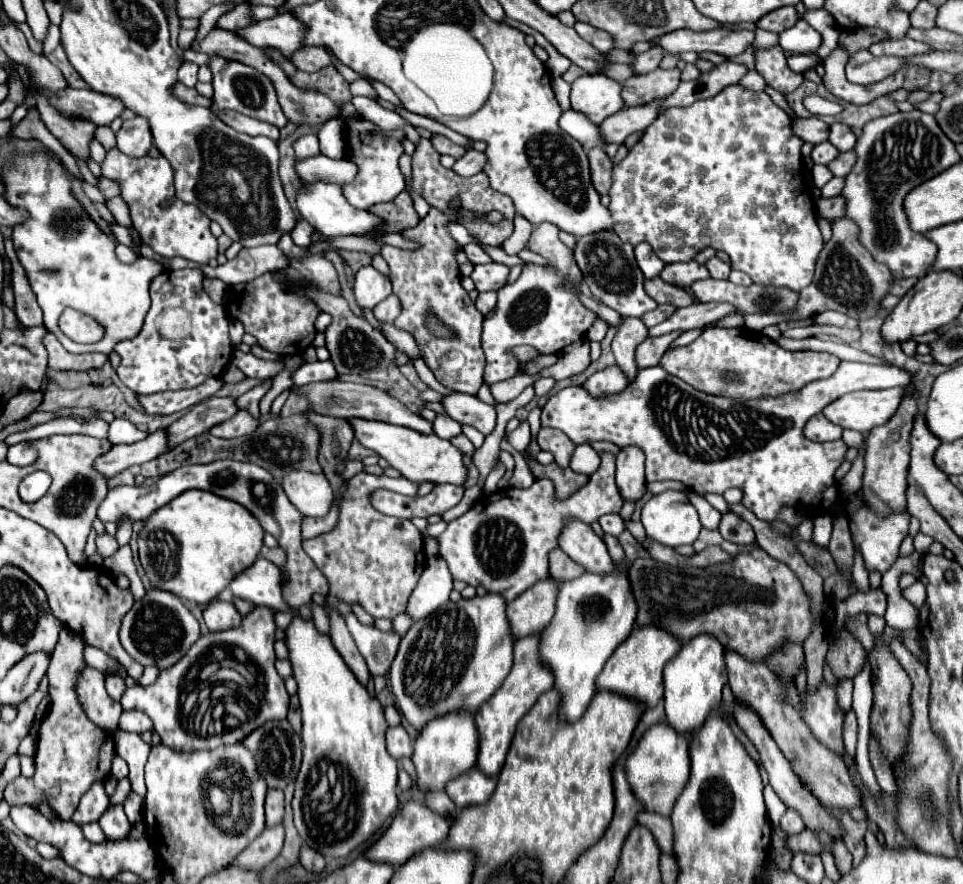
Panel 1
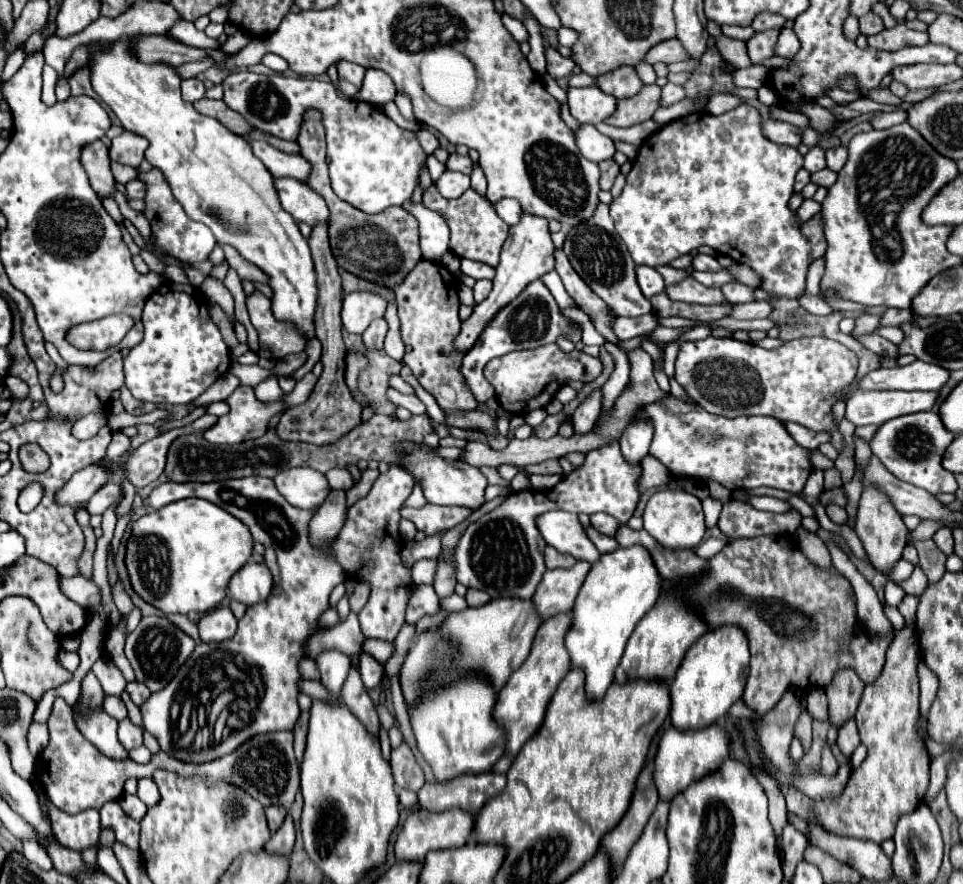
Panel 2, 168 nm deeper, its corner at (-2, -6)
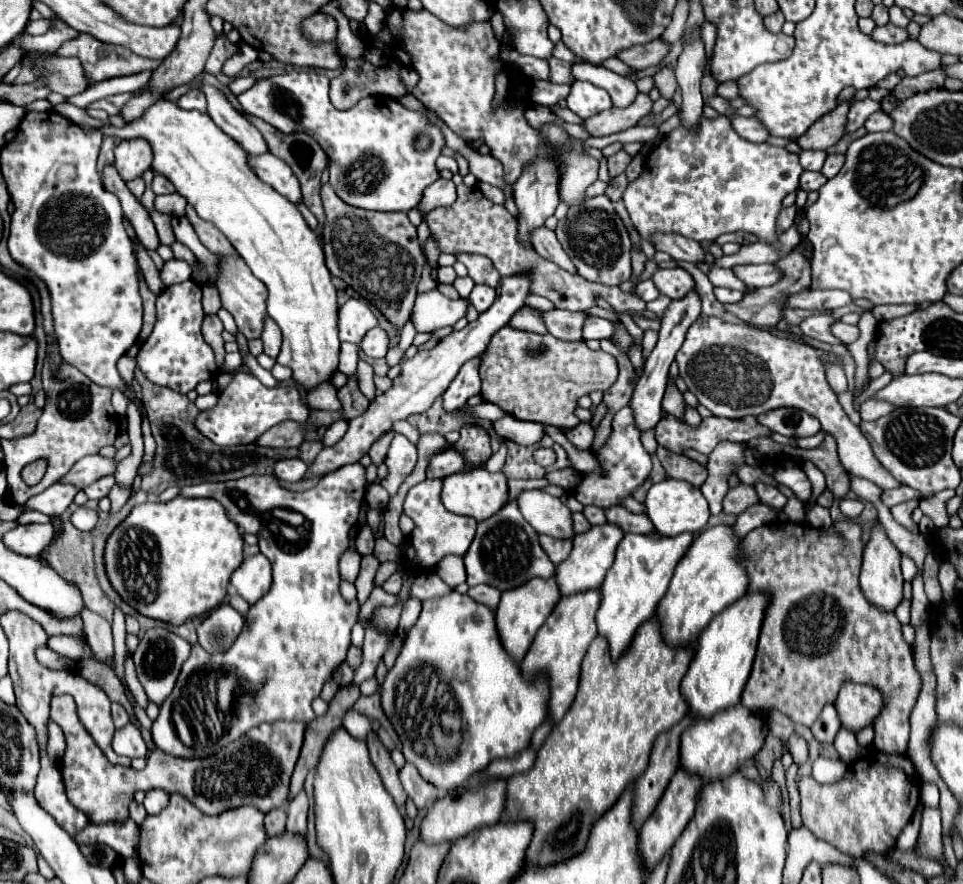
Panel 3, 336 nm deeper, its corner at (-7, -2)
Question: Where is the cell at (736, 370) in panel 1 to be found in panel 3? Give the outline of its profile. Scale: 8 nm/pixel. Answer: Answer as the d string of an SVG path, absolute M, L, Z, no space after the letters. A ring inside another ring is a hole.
M701 315L687 331L685 343L681 345L675 361L679 375L687 383L689 391L717 417L747 417L727 413L749 413L759 415L777 407L797 407L821 421L821 429L831 433L839 445L839 459L843 467L855 475L873 481L881 489L899 487L897 481L877 463L869 441L861 429L851 423L843 407L839 405L833 389L825 379L821 361L835 363L835 357L809 345L779 339L767 331L751 329L747 325L727 323L719 317Z

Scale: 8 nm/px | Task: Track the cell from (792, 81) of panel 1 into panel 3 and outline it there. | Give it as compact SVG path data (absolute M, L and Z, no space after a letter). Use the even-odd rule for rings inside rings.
M781 11L765 17L765 27L767 27L771 33L779 33L781 27L783 27L783 23L785 23L785 17L783 17Z

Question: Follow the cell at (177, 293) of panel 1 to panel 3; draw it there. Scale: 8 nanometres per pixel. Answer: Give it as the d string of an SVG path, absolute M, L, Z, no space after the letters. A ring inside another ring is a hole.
M189 279L165 287L165 291L157 297L155 329L137 353L137 367L147 375L149 381L179 393L189 393L199 381L211 379L217 373L215 355L201 335L203 317L201 287L195 281Z

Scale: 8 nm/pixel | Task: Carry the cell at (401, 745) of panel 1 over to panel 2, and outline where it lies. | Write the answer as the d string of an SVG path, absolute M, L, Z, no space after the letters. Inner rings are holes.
M406 743L392 749L390 763L392 763L392 771L394 771L394 779L398 787L418 791L424 785L424 773Z

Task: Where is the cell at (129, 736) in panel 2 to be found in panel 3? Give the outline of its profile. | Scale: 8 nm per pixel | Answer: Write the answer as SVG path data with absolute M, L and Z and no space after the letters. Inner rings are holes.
M133 723L115 731L115 737L113 737L111 745L113 745L113 751L117 755L125 755L129 759L145 757L145 753L147 753L147 745L145 745L139 729Z

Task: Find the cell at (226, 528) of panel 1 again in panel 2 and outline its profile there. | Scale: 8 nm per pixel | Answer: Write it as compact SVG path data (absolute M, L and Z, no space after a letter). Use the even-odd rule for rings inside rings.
M184 499L140 517L126 545L126 567L134 591L164 613L206 613L226 597L228 581L252 555L250 529L206 499Z

